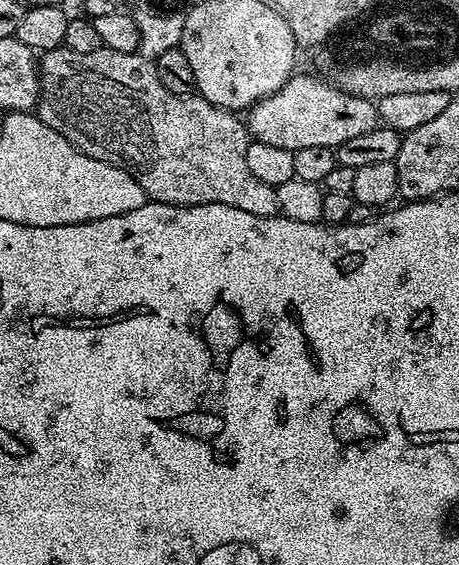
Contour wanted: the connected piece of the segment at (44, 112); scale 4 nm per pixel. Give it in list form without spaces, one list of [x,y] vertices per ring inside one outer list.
[[[65,47],[50,49],[48,52],[41,54],[40,76],[42,78],[42,91],[36,106],[36,116],[44,123],[48,123],[48,127],[52,127],[60,135],[64,135],[64,139],[71,141],[80,151],[84,151],[104,163],[112,163],[116,167],[126,169],[128,175],[132,175],[132,179],[136,179],[136,183],[140,183],[140,187],[144,187],[150,201],[159,201],[165,205],[220,203],[228,207],[236,207],[240,211],[248,211],[248,215],[256,215],[257,217],[279,216],[277,188],[268,183],[260,183],[260,179],[256,179],[256,175],[252,175],[252,171],[248,171],[246,149],[251,143],[251,138],[248,136],[248,129],[243,118],[241,121],[238,118],[241,116],[235,115],[231,110],[222,109],[219,105],[208,103],[203,97],[197,95],[189,97],[172,95],[172,91],[168,91],[168,87],[164,87],[164,83],[160,83],[157,64],[151,58],[143,57],[139,52],[125,53],[124,51],[112,51],[105,47],[92,51],[88,55],[80,55],[80,51],[72,51]]]

